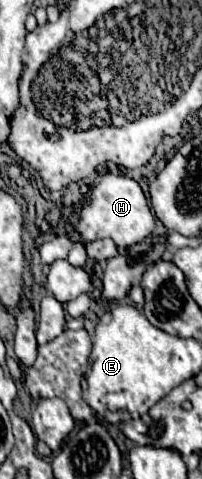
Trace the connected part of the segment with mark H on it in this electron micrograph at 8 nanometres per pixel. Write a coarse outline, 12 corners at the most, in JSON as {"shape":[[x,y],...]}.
{"shape":[[107,173],[91,189],[75,231],[117,247],[155,231],[135,179]]}

